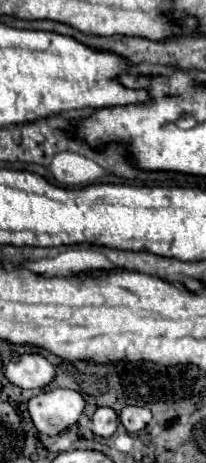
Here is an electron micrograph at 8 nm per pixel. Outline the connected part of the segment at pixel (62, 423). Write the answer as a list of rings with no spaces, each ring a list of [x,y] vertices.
[[[48,389],[28,401],[28,413],[44,435],[58,435],[70,429],[84,411],[84,399],[72,389]]]

